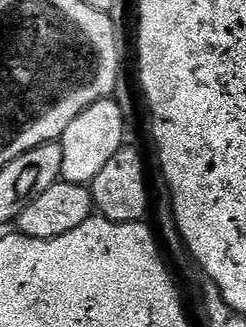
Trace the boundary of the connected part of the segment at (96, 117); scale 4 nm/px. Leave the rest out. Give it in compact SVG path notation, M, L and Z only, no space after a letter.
M109 96L90 104L78 116L74 116L74 121L70 123L70 128L59 138L62 148L62 172L63 181L79 186L88 186L106 168L107 162L112 159L114 152L118 152L120 147L125 145L124 138L124 110L116 103L115 97Z

